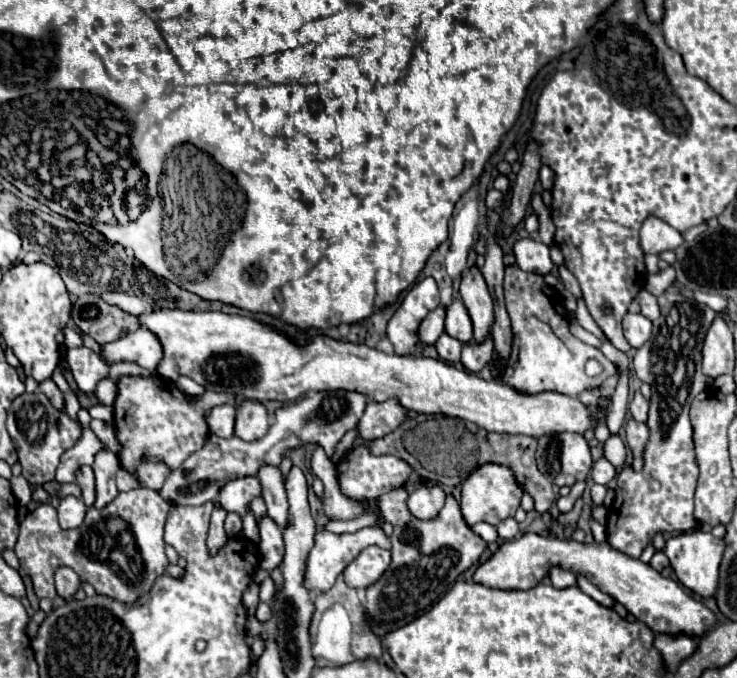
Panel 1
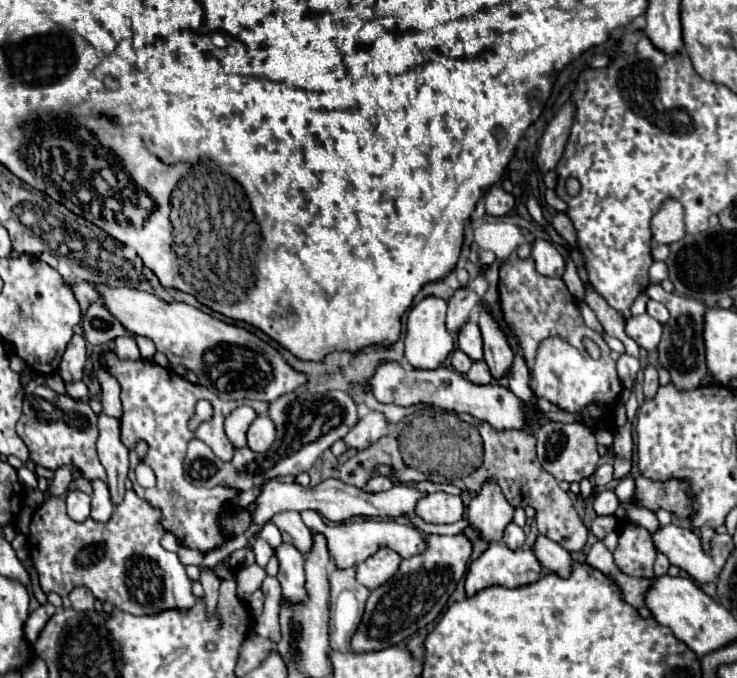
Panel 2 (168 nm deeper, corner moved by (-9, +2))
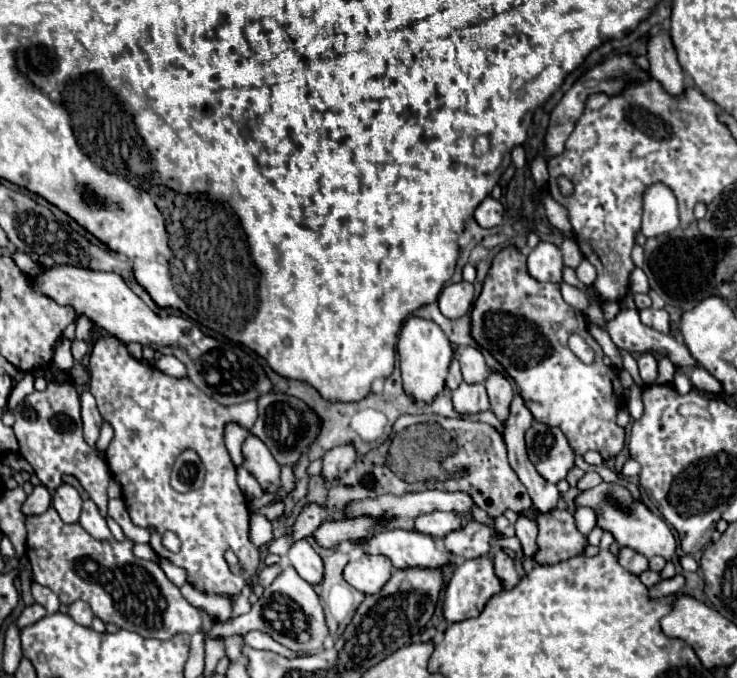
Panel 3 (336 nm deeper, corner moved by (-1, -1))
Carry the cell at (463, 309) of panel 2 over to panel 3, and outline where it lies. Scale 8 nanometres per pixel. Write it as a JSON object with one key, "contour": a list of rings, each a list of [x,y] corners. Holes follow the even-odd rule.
{"contour":[[[461,280],[459,284],[451,284],[451,286],[443,288],[443,292],[439,296],[439,308],[441,308],[443,316],[447,316],[447,318],[461,318],[463,314],[469,312],[473,298],[475,298],[473,284]]]}

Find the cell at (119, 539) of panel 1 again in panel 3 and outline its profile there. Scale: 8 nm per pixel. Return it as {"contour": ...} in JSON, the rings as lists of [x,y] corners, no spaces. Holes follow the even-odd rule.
{"contour":[[[53,506],[41,516],[29,516],[25,524],[27,524],[27,558],[33,566],[33,578],[39,584],[51,588],[59,596],[61,604],[69,606],[75,600],[83,600],[91,606],[93,614],[101,618],[105,624],[115,624],[121,630],[137,632],[143,638],[169,640],[175,634],[191,636],[203,632],[203,620],[199,612],[191,604],[185,604],[185,600],[181,600],[179,588],[167,580],[165,572],[159,568],[157,562],[141,560],[133,554],[133,542],[129,538],[125,538],[123,542],[117,540],[99,542],[93,536],[89,536],[77,522],[65,524]]]}

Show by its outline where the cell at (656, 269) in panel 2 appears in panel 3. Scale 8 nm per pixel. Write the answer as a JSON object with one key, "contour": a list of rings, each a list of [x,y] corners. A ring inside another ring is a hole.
{"contour":[[[635,268],[631,272],[631,276],[629,276],[629,290],[633,294],[637,294],[637,292],[645,294],[645,292],[649,292],[649,282],[647,282],[647,276],[645,276],[645,272],[641,268]]]}

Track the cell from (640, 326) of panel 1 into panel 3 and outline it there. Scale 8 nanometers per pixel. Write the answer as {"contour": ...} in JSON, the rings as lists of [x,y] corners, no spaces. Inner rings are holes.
{"contour":[[[621,306],[619,314],[613,320],[609,320],[609,336],[619,348],[631,354],[661,352],[669,356],[675,366],[681,368],[699,366],[683,342],[669,334],[661,334],[655,328],[645,326],[639,320],[639,312],[635,308]]]}

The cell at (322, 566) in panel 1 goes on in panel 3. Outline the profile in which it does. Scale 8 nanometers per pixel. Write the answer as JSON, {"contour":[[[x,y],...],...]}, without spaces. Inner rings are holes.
{"contour":[[[403,528],[377,532],[363,544],[369,554],[387,556],[395,568],[439,570],[453,558],[453,554],[445,552],[433,536]]]}

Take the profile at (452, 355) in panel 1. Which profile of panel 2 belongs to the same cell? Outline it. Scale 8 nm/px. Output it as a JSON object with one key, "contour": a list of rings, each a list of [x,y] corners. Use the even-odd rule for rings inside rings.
{"contour":[[[455,349],[453,353],[451,353],[451,365],[455,367],[455,371],[459,371],[459,373],[467,373],[469,371],[469,367],[471,367],[471,359],[461,351],[461,349]]]}

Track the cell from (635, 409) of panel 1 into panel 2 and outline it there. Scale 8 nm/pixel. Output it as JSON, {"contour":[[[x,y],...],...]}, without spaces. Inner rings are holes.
{"contour":[[[647,367],[645,369],[645,379],[643,379],[643,395],[645,395],[645,401],[653,399],[655,393],[659,389],[659,379],[657,379],[657,369],[655,367]]]}

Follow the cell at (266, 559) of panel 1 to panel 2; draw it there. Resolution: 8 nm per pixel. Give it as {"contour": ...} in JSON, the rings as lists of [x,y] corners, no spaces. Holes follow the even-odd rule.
{"contour":[[[281,543],[275,549],[275,557],[279,559],[279,583],[283,587],[285,597],[305,597],[305,571],[303,571],[303,557],[297,547],[291,543]]]}

